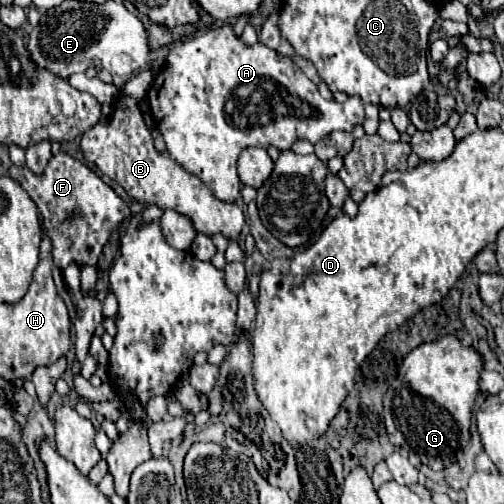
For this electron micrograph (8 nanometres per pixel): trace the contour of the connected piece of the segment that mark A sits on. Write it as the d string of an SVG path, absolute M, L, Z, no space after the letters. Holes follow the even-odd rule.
M231 25L211 29L201 37L173 45L167 55L167 67L159 75L157 83L161 81L163 85L157 91L157 99L151 103L151 109L157 119L157 127L165 137L169 155L183 165L183 169L201 177L221 201L229 203L237 201L241 195L237 157L245 147L275 145L283 151L291 149L297 139L317 143L333 131L353 131L353 127L363 123L363 99L349 97L345 103L323 99L317 85L291 61L291 57L283 57L261 43L251 47L243 45L243 41L233 35ZM253 113L259 115L259 121L249 123L249 115Z

